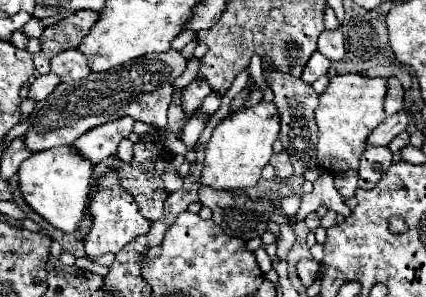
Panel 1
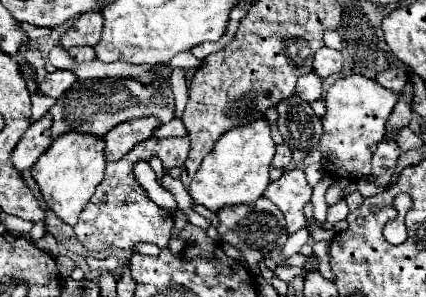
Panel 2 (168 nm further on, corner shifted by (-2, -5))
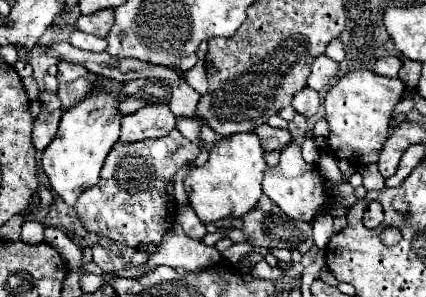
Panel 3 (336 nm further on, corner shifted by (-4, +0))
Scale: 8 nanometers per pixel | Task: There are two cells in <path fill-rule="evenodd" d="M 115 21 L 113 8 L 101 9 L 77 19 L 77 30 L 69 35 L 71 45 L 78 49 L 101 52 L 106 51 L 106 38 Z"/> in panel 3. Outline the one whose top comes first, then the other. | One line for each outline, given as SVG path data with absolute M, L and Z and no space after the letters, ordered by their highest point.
M113 8L101 9L90 15L81 15L77 19L77 30L89 33L99 38L108 36L115 21Z
M75 30L69 35L68 42L78 49L87 51L101 52L106 51L107 48L106 38L99 38L79 30Z

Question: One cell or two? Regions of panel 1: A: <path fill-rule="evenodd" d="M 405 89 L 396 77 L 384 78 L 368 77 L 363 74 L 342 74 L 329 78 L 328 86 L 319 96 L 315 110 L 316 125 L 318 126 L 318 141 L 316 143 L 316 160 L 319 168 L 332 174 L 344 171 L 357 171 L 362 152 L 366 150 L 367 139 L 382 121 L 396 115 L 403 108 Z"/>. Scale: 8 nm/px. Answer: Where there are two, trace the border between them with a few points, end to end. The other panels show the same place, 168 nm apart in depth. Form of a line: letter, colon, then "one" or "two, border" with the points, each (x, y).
A: two, border (387, 80), (383, 104), (386, 115)

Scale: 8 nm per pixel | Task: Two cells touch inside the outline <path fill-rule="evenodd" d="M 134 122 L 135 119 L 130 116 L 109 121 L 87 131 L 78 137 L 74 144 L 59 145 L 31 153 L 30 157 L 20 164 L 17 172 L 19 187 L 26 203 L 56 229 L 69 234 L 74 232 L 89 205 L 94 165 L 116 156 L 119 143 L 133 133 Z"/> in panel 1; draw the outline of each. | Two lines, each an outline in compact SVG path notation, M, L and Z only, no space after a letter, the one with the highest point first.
M130 116L99 125L74 141L83 157L97 164L116 156L119 143L133 133L135 119Z
M75 144L33 152L20 164L17 172L22 196L53 227L70 234L77 229L86 214L94 165L82 156Z

